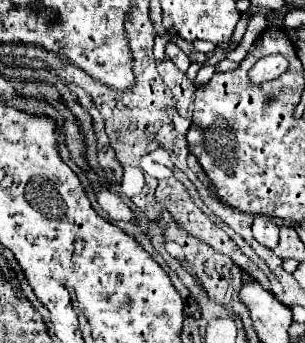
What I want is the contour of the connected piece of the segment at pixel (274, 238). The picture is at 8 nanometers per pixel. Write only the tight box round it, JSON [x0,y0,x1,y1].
[252,216,278,248]

